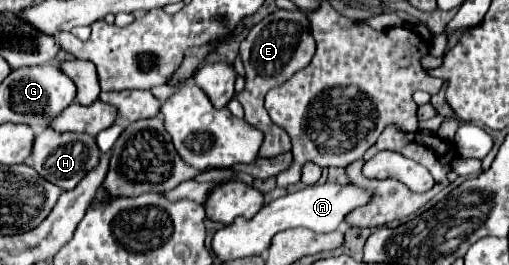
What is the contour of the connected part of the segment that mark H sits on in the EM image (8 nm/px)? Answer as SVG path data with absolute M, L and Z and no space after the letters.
M47 127L37 133L35 143L33 143L33 153L25 163L31 165L49 183L67 191L67 189L73 189L91 169L95 169L99 159L101 159L101 151L97 149L97 143L91 135L87 135L87 133L57 133L55 129Z

